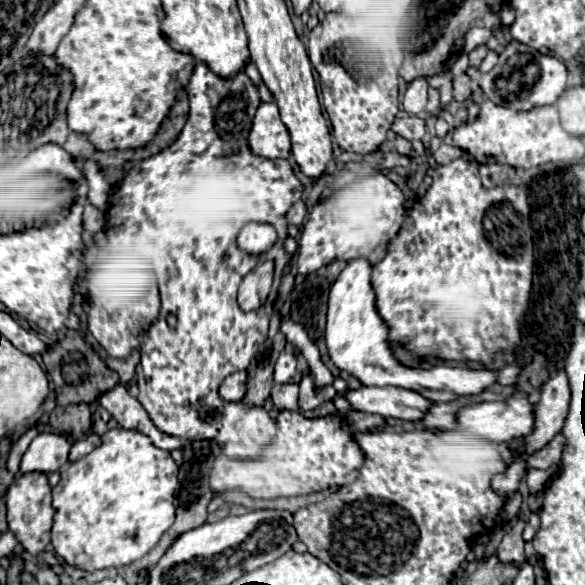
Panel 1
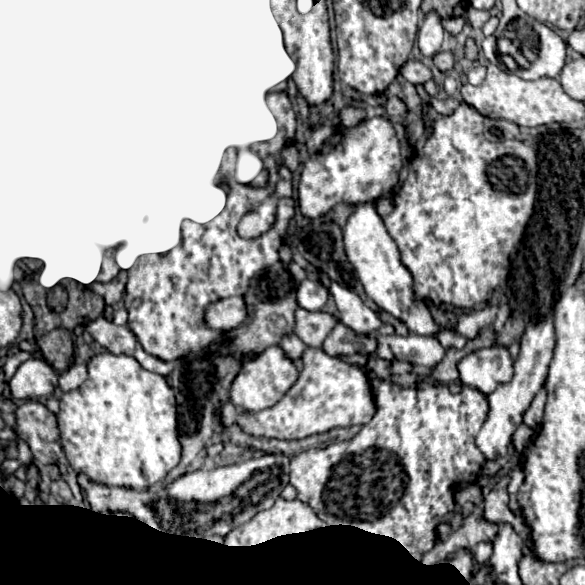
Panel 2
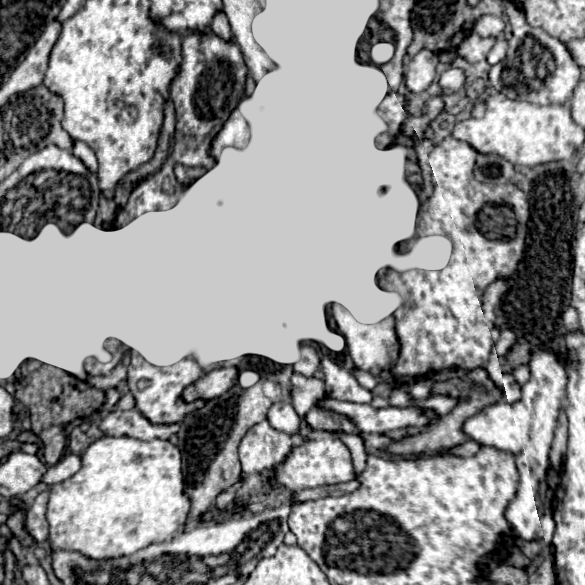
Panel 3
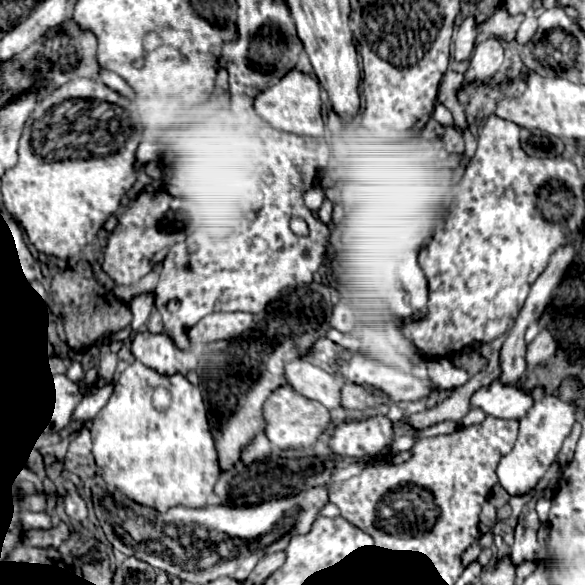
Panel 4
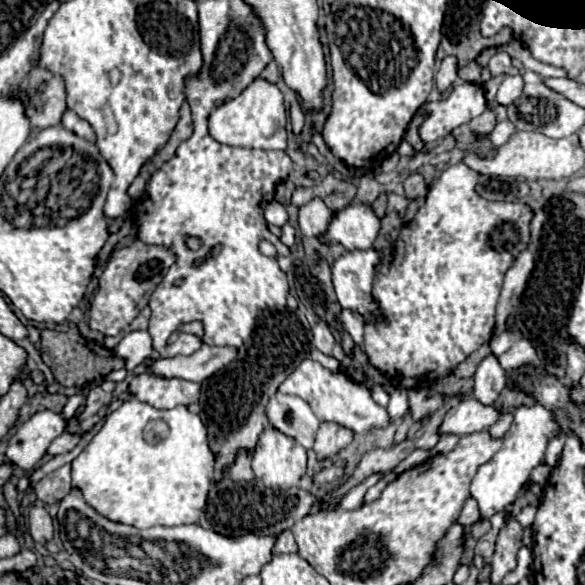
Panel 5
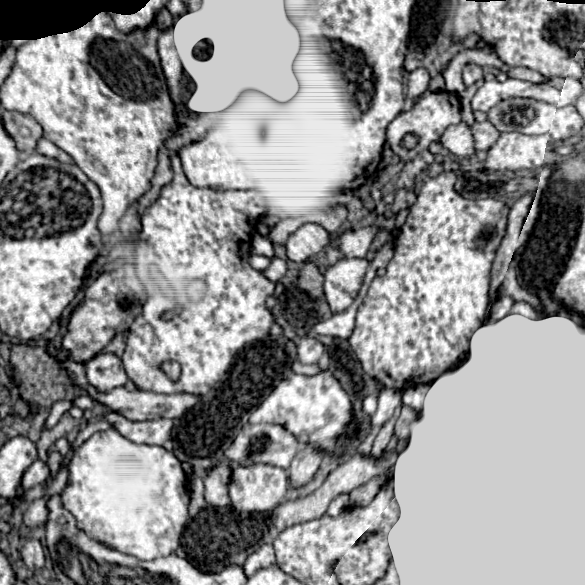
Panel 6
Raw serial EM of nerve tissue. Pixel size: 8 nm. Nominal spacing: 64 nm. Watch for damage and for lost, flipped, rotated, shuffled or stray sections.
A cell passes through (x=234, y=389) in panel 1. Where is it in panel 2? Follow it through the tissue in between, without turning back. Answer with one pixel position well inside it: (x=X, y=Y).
(x=227, y=314)

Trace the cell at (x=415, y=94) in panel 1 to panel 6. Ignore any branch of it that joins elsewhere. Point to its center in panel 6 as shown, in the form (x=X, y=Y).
(x=418, y=80)

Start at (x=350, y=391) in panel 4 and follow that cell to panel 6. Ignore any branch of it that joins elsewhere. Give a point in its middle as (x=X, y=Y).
(x=305, y=465)

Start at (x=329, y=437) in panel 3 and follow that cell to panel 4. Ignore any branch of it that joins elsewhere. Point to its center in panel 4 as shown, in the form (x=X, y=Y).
(x=356, y=438)

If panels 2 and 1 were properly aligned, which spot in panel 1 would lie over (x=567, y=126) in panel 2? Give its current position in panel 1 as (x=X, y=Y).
(x=560, y=167)

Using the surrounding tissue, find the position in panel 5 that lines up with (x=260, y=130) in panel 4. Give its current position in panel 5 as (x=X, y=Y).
(x=221, y=152)

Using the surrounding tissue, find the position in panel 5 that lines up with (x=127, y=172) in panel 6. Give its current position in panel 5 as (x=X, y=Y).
(x=147, y=137)

